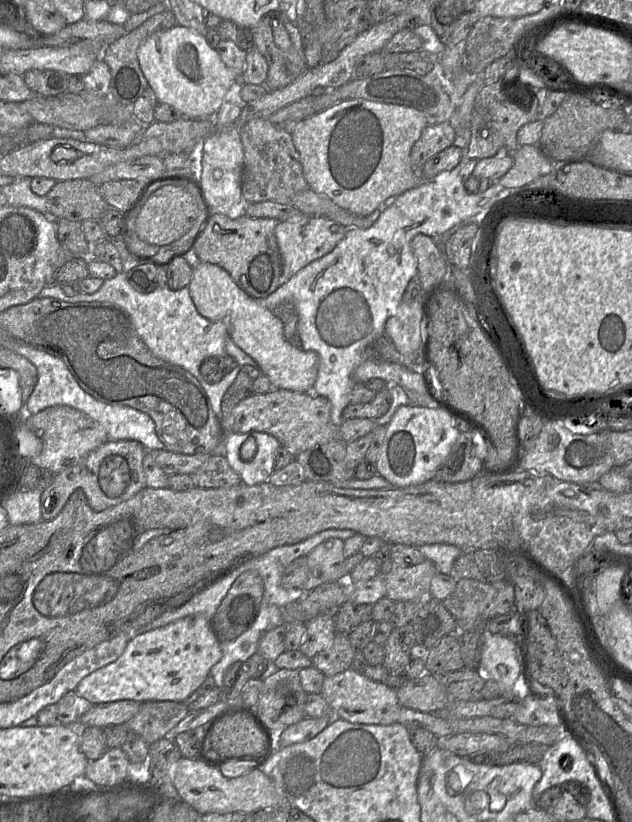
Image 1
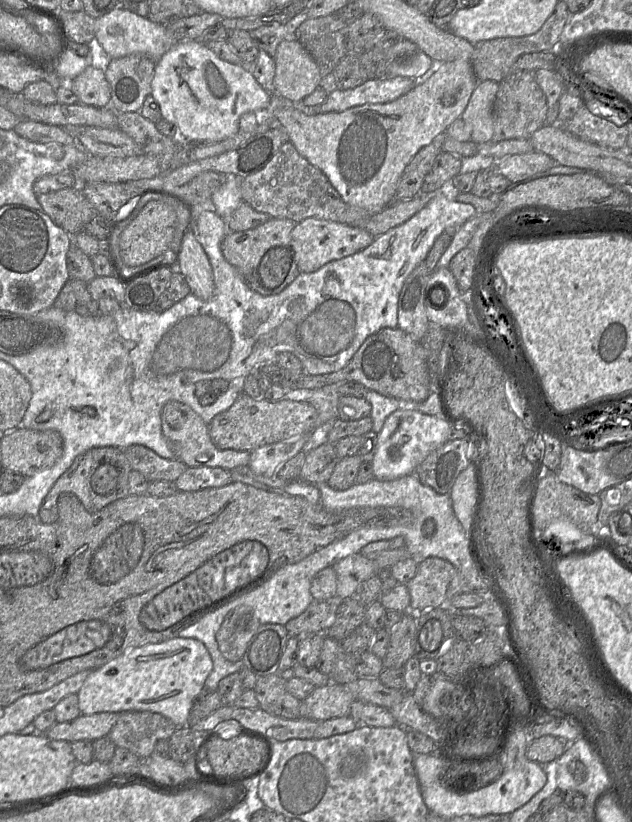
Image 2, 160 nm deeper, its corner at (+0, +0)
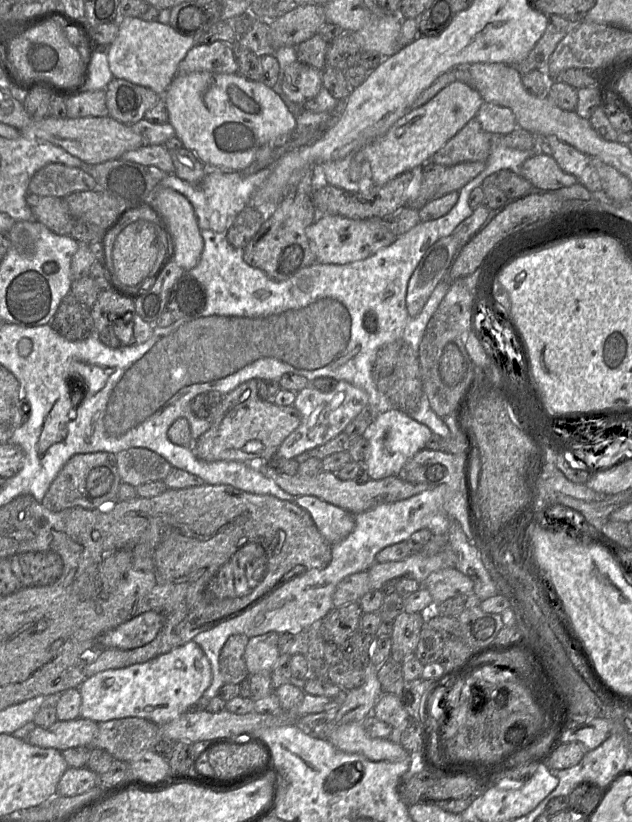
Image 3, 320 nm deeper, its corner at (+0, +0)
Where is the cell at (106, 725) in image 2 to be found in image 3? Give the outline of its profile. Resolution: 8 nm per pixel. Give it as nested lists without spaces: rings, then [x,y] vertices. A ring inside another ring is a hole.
[[[78,717],[73,720],[57,720],[49,727],[36,727],[27,741],[42,748],[54,748],[60,752],[79,746],[90,746],[98,733],[98,723]]]

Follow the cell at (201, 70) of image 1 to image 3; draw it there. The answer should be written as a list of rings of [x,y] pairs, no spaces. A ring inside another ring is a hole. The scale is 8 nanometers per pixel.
[[[192,72],[178,74],[173,78],[167,90],[161,96],[165,101],[168,111],[168,123],[175,129],[176,136],[181,140],[183,147],[187,148],[207,167],[217,167],[234,171],[243,171],[248,168],[256,159],[257,153],[265,146],[287,137],[296,127],[296,118],[288,109],[283,100],[276,94],[272,87],[266,86],[262,81],[251,81],[237,74],[219,74],[213,72]]]

